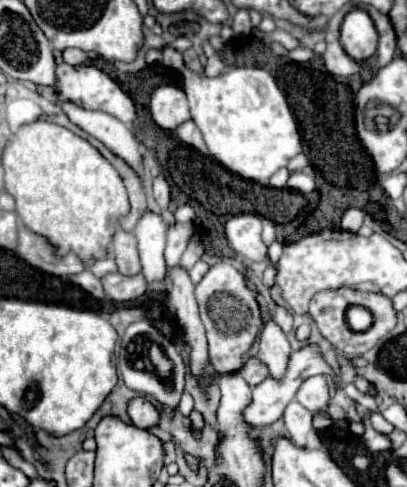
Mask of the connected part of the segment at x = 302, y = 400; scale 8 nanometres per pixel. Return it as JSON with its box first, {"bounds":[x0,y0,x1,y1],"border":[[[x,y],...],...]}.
{"bounds":[297,376,329,412],"border":[[[309,376],[297,390],[297,402],[311,412],[329,408],[329,388],[325,376]]]}

